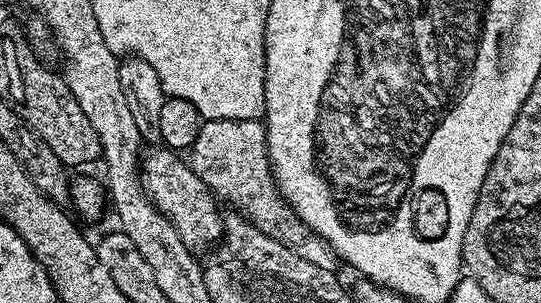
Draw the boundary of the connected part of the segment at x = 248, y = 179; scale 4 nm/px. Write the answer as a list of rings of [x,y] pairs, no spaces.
[[[214,118],[202,121],[201,130],[195,137],[195,142],[187,154],[187,161],[192,166],[195,176],[207,184],[207,188],[218,199],[230,202],[232,209],[242,218],[249,221],[262,230],[271,240],[279,240],[283,248],[291,248],[295,256],[302,260],[308,260],[310,264],[316,264],[318,268],[327,268],[336,271],[339,259],[336,252],[320,238],[315,231],[307,228],[303,220],[291,208],[291,204],[285,202],[285,197],[279,192],[277,181],[273,179],[273,169],[269,163],[269,149],[267,148],[267,132],[264,121],[252,118],[251,120],[215,120]]]

